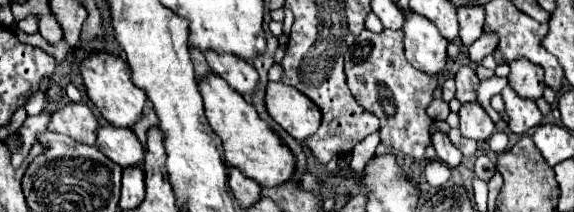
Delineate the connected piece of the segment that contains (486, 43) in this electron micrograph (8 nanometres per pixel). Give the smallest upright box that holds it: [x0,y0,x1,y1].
[468,33,498,63]

